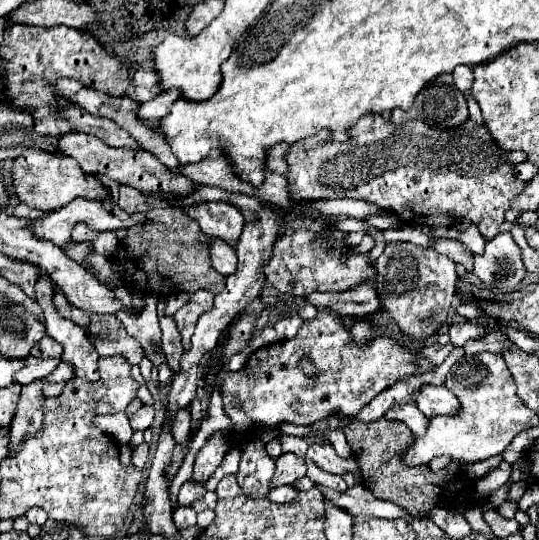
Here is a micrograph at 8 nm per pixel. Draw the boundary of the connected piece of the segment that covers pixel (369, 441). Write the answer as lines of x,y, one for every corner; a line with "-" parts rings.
380,417
372,423
350,421
344,425
344,433
352,447
352,455
360,465
360,483
368,487
376,499
392,501
394,505
398,505
400,509
408,511
414,517
430,517
430,509
438,507
440,501
452,507
476,505
474,479
470,479
464,471
446,477
446,469
432,473
428,465
420,465
420,467
404,465
402,453
414,441
412,431
404,423
390,421
386,417

